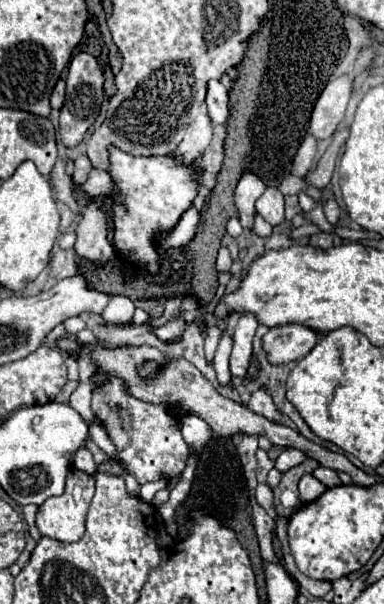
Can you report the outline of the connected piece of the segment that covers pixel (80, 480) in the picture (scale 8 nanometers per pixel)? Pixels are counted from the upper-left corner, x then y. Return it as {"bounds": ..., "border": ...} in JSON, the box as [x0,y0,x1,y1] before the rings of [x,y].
{"bounds":[36,469,96,543],"border":[[[70,469],[66,475],[66,489],[60,497],[48,497],[40,507],[38,507],[38,515],[36,515],[36,527],[42,535],[52,537],[56,541],[66,541],[66,543],[74,543],[84,535],[84,521],[86,521],[86,513],[90,507],[90,501],[94,497],[94,489],[96,489],[96,481],[94,475],[88,475],[80,469]]]}

